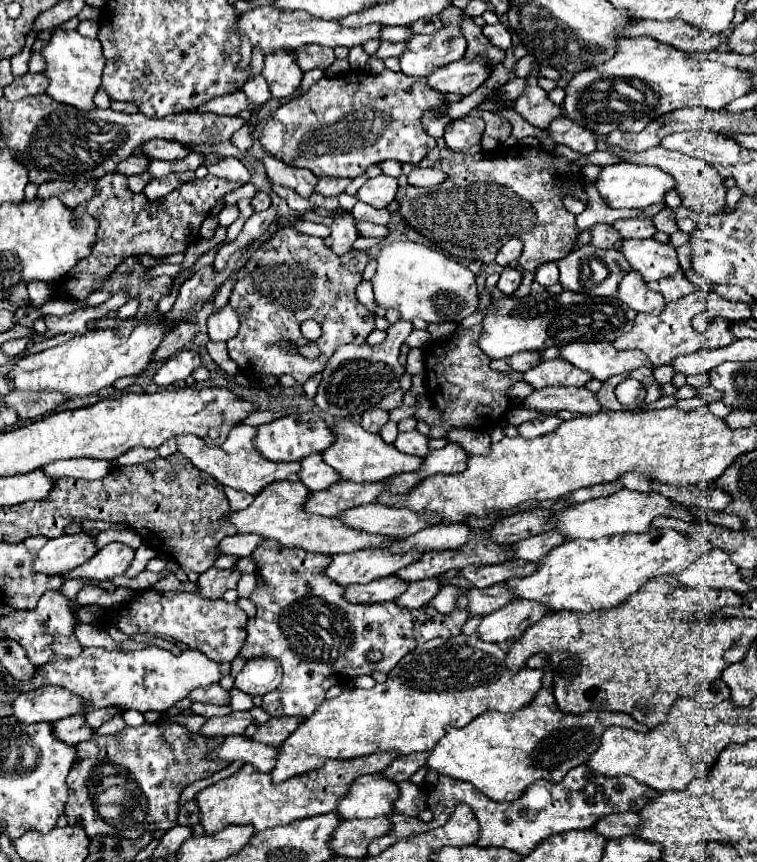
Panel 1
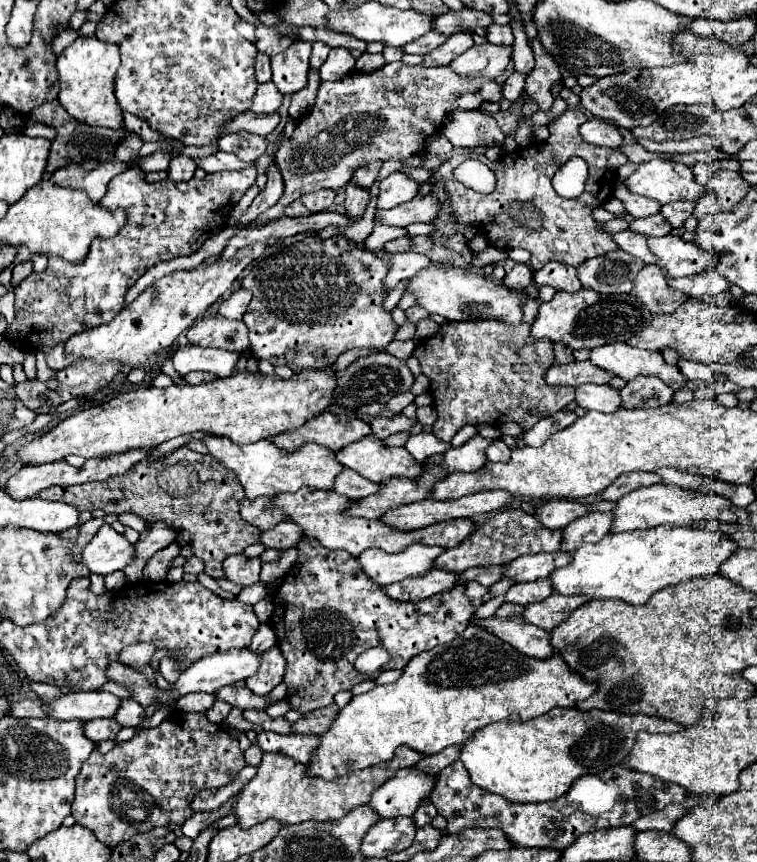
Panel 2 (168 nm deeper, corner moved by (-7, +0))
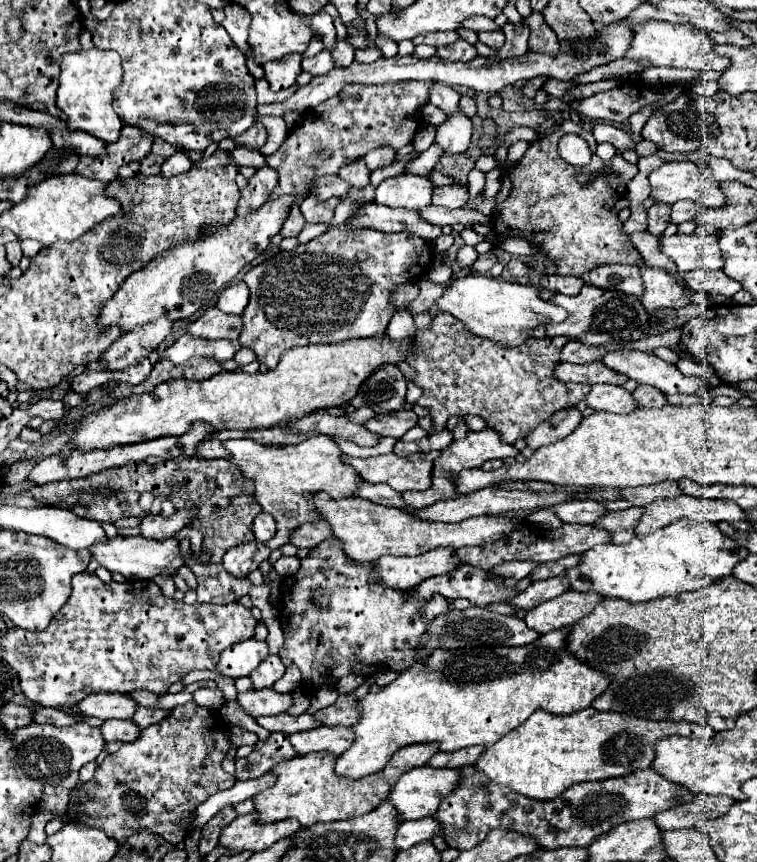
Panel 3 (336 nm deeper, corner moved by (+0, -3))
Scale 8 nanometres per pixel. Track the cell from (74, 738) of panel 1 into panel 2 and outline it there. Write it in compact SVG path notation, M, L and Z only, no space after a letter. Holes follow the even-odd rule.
M92 719L84 725L84 735L90 741L100 743L100 741L106 741L106 739L114 739L120 729L122 727L114 719Z

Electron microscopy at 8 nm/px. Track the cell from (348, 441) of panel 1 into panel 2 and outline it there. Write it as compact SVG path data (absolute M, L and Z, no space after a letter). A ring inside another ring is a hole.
M374 435L362 437L360 441L340 449L336 459L342 467L354 469L374 483L384 483L394 475L416 477L422 469L422 463L414 461L404 447L388 447Z

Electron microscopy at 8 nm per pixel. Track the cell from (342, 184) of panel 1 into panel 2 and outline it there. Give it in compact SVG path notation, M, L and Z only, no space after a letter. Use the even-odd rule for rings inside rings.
M374 161L372 165L360 167L360 169L352 175L350 183L356 185L356 187L362 187L362 189L370 189L370 185L374 183L374 179L376 179L376 175L378 175L378 171L380 171L380 165L382 165L382 163Z

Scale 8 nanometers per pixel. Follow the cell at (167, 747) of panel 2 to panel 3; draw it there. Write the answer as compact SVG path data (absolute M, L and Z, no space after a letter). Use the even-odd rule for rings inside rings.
M195 702L177 706L173 708L171 718L165 718L163 722L145 728L139 740L123 744L115 754L105 756L93 780L79 790L77 802L69 810L69 822L83 822L93 828L99 828L119 844L125 844L127 838L133 832L139 832L141 828L149 828L151 832L163 836L167 842L179 844L183 842L193 822L197 806L205 802L211 794L227 790L235 784L235 778L223 772L221 768L221 762L229 748L231 742L227 726L223 724L223 720L219 726L219 716L215 710L199 706Z

